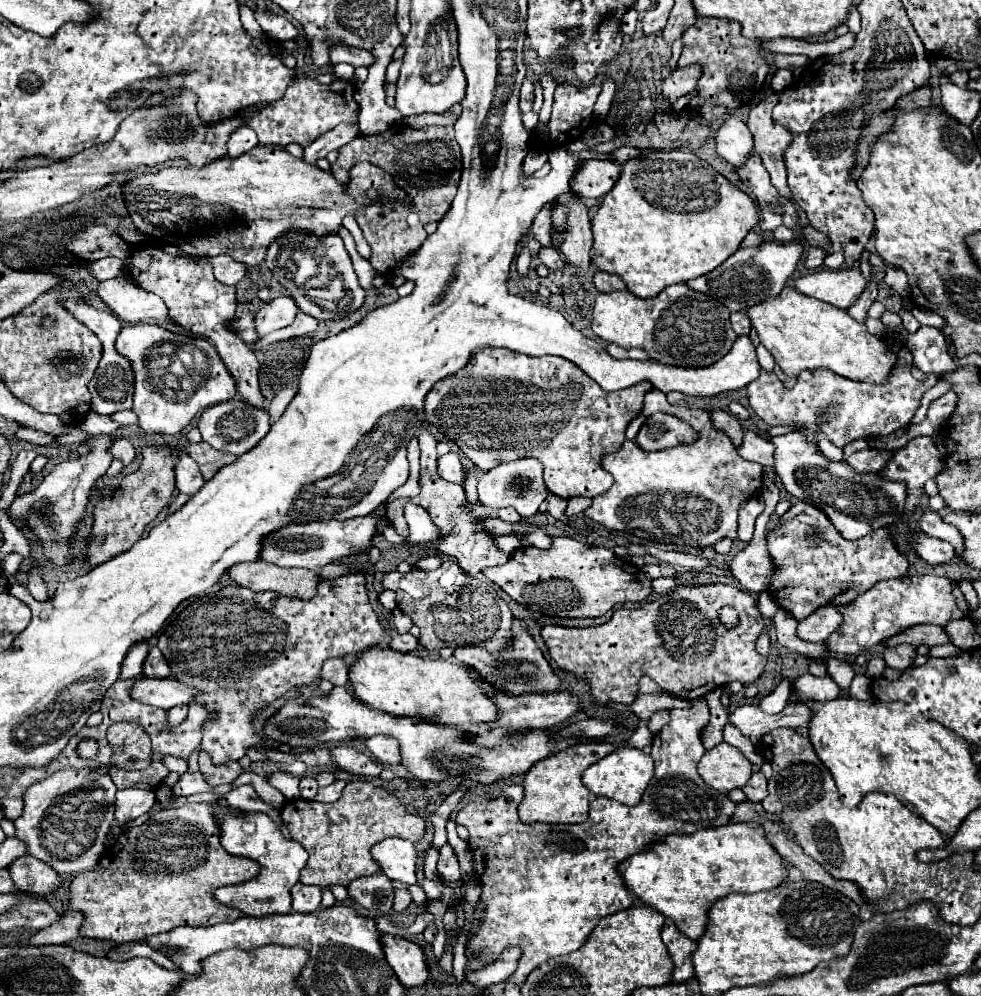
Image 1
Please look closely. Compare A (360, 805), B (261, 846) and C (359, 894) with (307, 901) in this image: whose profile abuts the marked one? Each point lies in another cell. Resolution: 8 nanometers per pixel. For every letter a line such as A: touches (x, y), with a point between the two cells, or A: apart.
A: touches (311, 884)
B: touches (291, 895)
C: apart

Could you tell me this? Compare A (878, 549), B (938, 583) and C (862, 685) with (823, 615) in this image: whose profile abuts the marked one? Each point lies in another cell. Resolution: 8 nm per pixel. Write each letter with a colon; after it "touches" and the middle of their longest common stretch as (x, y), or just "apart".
A: touches (816, 610)
B: touches (839, 623)
C: apart

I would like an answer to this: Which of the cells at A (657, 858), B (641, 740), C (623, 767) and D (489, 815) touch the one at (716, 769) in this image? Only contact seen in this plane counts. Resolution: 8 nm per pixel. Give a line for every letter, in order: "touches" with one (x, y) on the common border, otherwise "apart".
A: apart
B: apart
C: apart
D: touches (704, 780)

